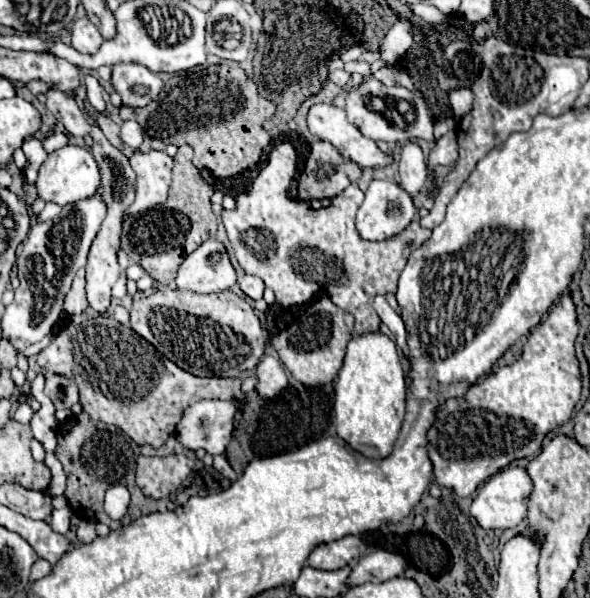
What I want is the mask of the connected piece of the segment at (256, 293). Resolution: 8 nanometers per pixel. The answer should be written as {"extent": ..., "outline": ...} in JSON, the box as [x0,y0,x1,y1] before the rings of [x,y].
{"extent":[239,275,265,299],"outline":[[[245,275],[245,277],[241,279],[239,287],[241,287],[241,291],[243,291],[245,295],[249,295],[251,299],[261,299],[261,297],[263,297],[263,289],[265,289],[263,281],[261,281],[259,277],[255,277],[255,275]]]}

